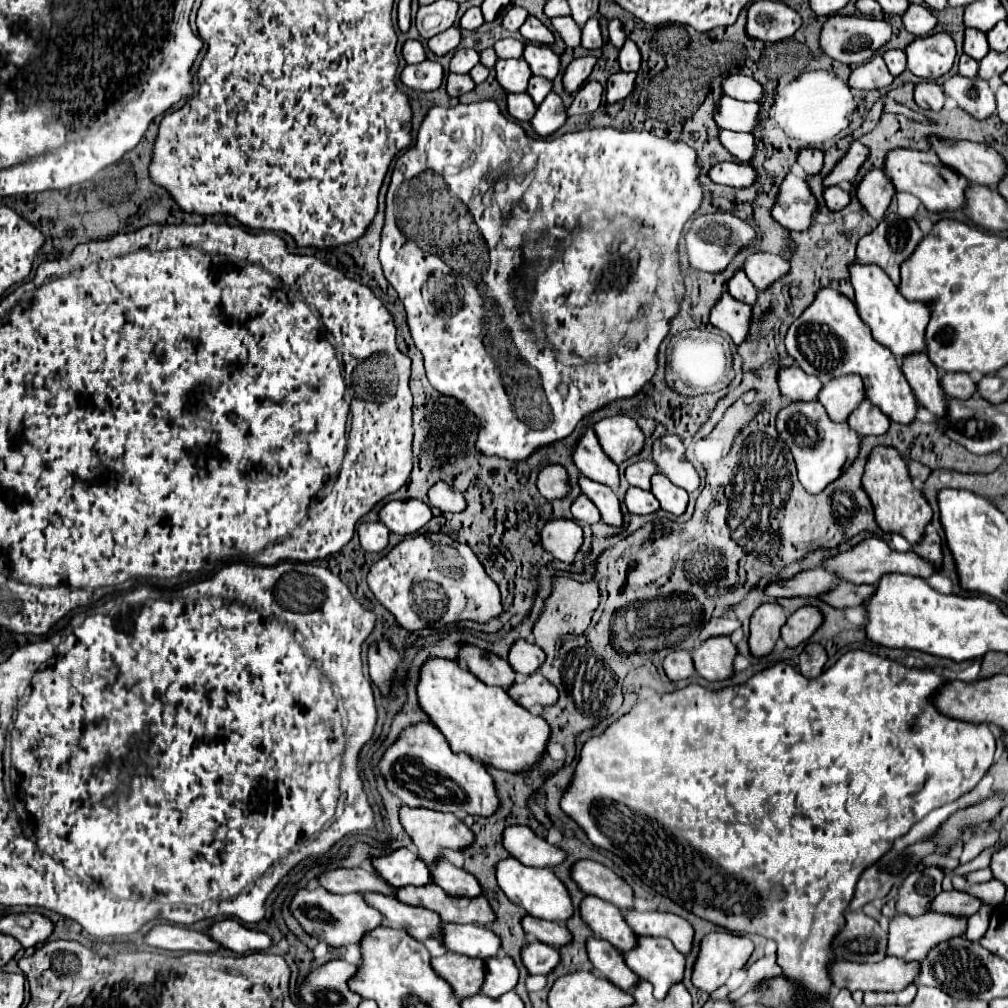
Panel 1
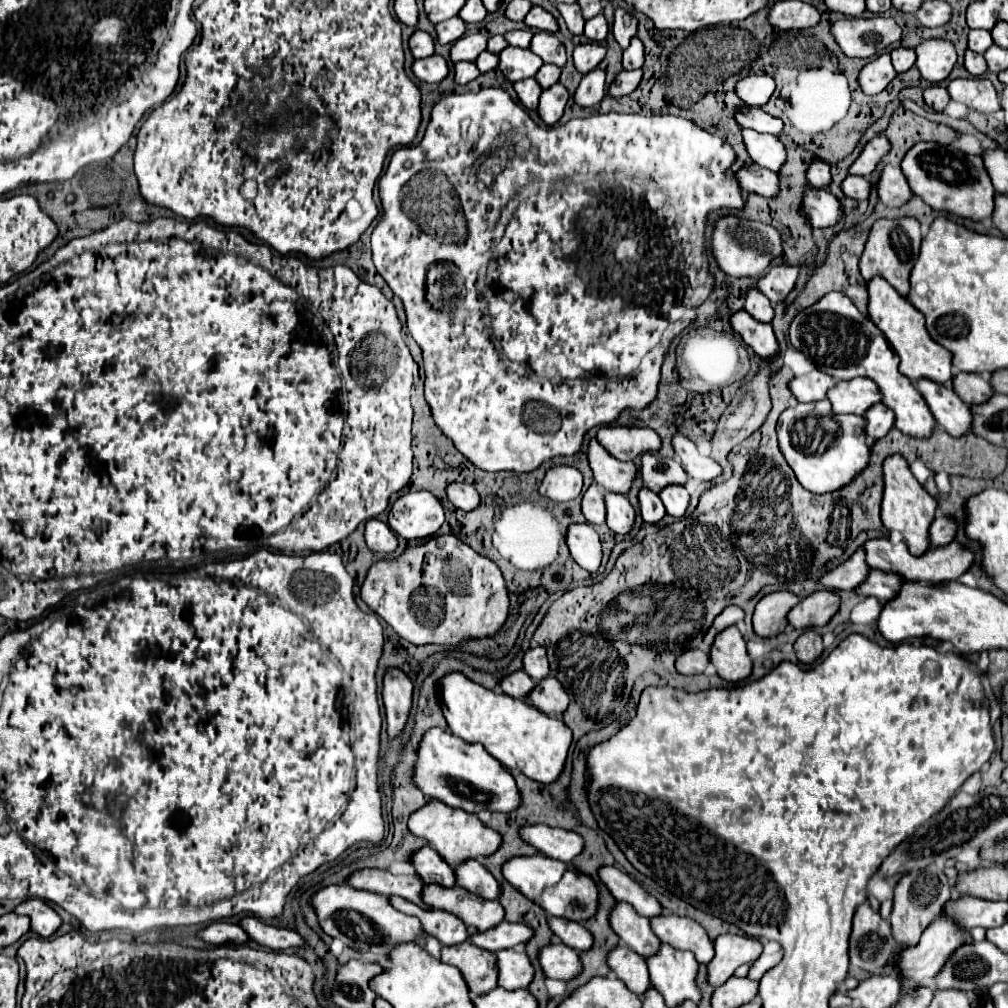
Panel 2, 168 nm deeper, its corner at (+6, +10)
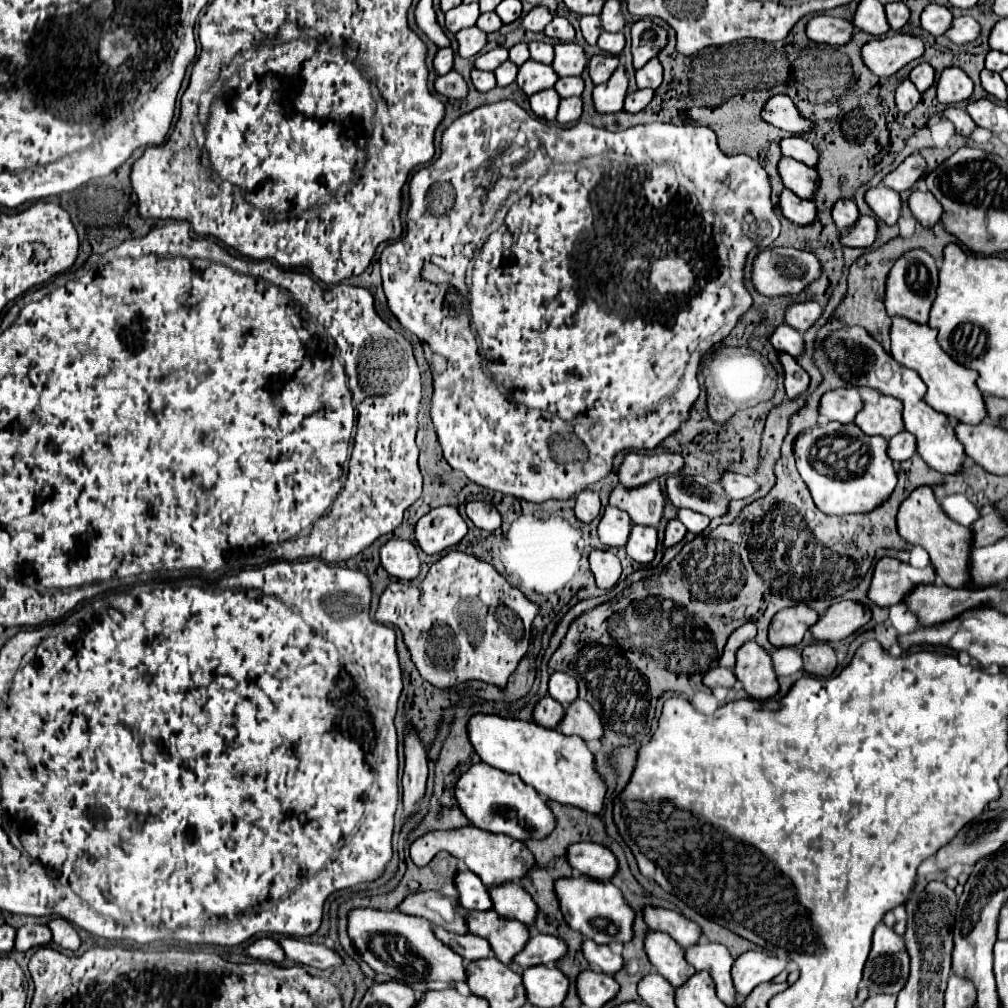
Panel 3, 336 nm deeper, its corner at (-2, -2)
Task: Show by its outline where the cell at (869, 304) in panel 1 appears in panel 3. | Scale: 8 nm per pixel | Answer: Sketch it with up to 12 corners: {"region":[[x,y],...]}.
{"region":[[892,318],[892,358],[950,420],[986,418],[978,372],[954,362],[930,326]]}

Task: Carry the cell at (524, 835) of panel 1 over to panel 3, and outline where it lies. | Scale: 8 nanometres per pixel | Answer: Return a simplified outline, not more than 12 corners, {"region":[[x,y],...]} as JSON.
{"region":[[594,842],[570,846],[568,862],[594,880],[612,880],[618,860]]}

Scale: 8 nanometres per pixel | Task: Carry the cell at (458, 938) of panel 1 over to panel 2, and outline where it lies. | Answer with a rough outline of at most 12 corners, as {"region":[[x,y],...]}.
{"region":[[506,920],[494,930],[470,928],[470,942],[490,952],[520,946],[532,938],[526,924]]}

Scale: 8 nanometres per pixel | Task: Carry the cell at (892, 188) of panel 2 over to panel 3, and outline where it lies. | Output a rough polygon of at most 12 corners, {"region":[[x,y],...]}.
{"region":[[912,192],[908,206],[926,228],[942,218],[942,204],[930,192]]}

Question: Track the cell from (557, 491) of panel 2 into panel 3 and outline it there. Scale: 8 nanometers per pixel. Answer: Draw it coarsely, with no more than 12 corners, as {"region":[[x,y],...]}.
{"region":[[584,490],[576,500],[576,518],[590,524],[600,514],[600,498]]}

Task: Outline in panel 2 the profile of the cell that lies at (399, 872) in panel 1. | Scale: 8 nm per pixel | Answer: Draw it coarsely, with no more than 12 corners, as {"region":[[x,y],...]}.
{"region":[[422,846],[410,864],[424,884],[454,886],[454,872]]}

